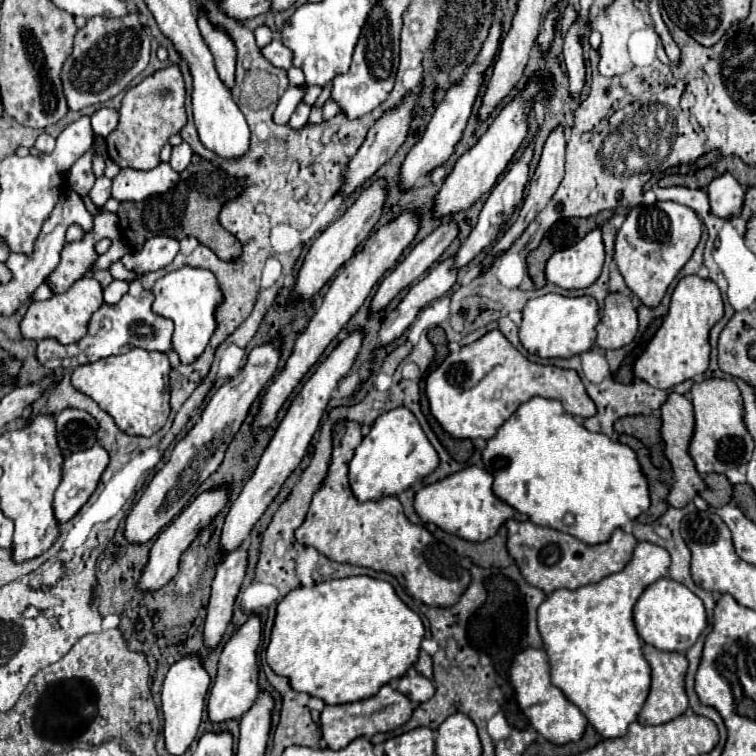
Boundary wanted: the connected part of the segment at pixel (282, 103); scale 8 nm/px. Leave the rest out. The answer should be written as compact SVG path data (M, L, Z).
M289 86L285 90L285 94L281 96L275 112L273 112L273 122L275 124L287 124L289 118L291 118L291 114L293 114L293 110L301 102L303 94L305 94L305 90L301 86Z

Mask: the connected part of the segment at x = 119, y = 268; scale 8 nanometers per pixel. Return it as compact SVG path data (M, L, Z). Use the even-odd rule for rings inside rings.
M121 262L113 264L113 266L109 268L109 270L111 270L111 274L113 274L113 278L115 278L115 280L125 280L125 282L133 282L135 278L139 278L139 276L137 276L137 274L133 274L131 270L125 270L125 266L123 266Z

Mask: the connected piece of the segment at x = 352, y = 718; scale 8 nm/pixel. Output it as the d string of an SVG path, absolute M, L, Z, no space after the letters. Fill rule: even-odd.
M385 684L373 698L351 702L351 704L325 706L325 710L321 712L323 742L331 750L341 750L359 736L369 738L379 732L391 732L391 730L403 726L411 718L411 714L413 714L413 704L393 684Z

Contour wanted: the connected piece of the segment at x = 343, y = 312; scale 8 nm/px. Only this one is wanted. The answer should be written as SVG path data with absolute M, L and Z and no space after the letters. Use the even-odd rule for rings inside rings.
M415 208L413 210L403 210L395 220L383 224L375 234L371 234L369 240L365 242L365 246L341 268L341 272L331 282L329 292L323 296L323 302L317 308L315 316L311 318L309 326L305 328L305 332L295 342L293 354L287 360L283 372L277 374L277 378L267 388L267 394L259 402L259 414L255 418L255 426L257 428L265 428L267 424L271 424L277 418L277 412L283 406L283 402L287 400L287 396L301 382L301 378L305 376L305 372L319 360L319 356L323 354L323 350L339 334L339 330L349 322L349 318L363 306L363 302L369 296L371 288L385 276L385 272L389 268L393 268L397 264L397 260L403 254L403 250L413 242L417 230L419 230L419 212Z

